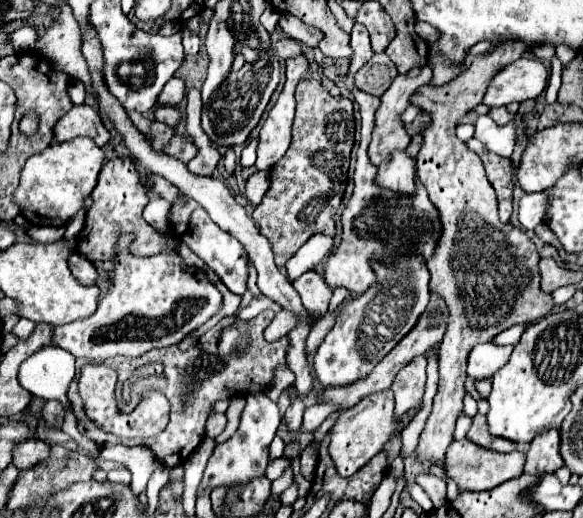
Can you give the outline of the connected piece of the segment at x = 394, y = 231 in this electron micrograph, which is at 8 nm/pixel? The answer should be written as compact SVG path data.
M354 24L350 33L350 45L353 56L344 83L348 85L348 89L352 89L354 99L360 105L362 139L360 139L358 155L356 155L354 193L342 211L342 233L340 233L342 243L326 259L322 277L330 289L346 287L352 293L364 293L374 283L374 273L370 269L370 257L396 257L402 251L414 251L414 253L422 253L422 257L430 259L436 249L438 237L440 237L440 221L438 221L438 211L434 209L434 205L428 199L428 193L420 185L420 181L418 181L418 189L416 189L414 197L394 197L394 193L382 193L382 189L378 189L374 185L376 167L370 165L370 159L366 157L366 145L370 143L370 133L374 127L374 113L380 105L380 99L354 89L354 73L374 55L369 33L362 24Z

